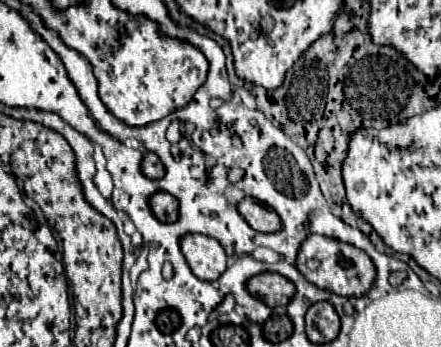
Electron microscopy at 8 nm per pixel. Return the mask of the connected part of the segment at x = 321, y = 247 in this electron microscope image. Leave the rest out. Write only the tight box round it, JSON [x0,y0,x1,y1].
[297,234,377,298]

